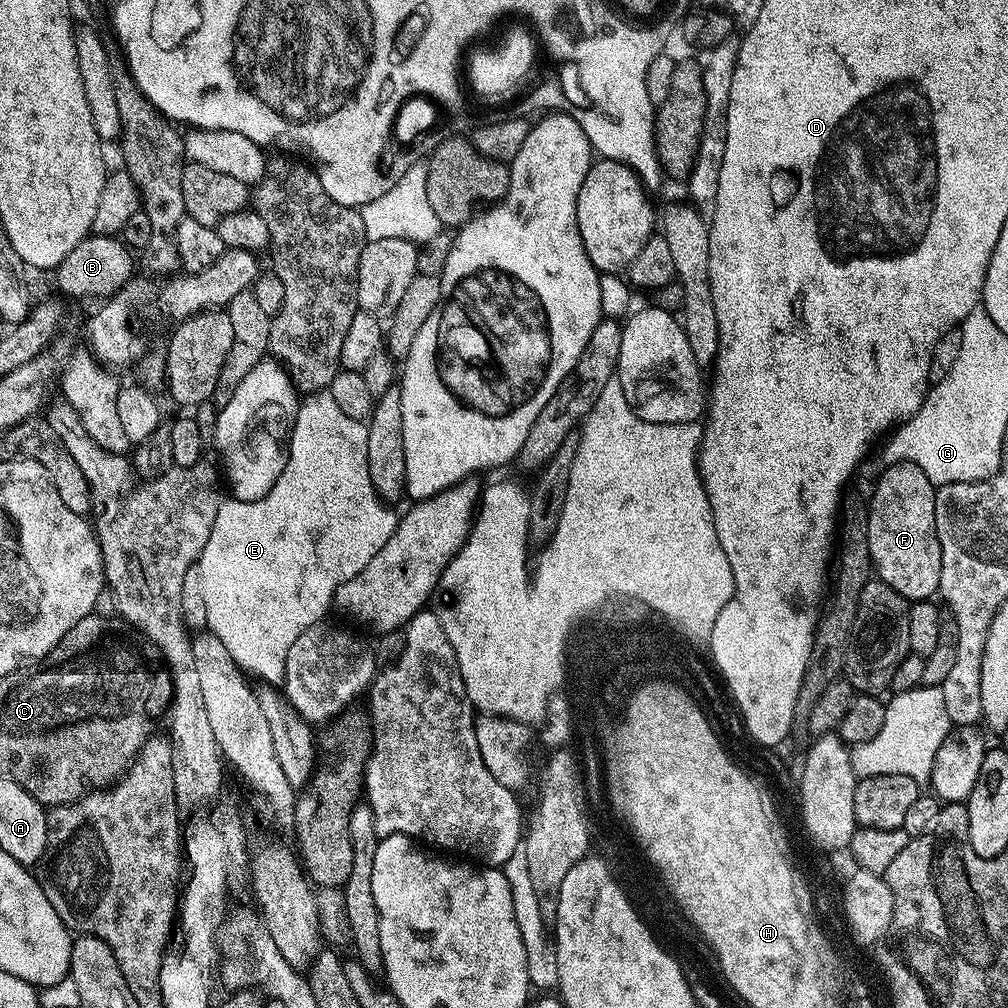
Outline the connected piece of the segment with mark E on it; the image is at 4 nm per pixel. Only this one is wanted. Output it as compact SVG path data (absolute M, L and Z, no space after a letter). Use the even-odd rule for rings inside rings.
M321 390L313 392L307 397L308 400L299 405L296 410L296 418L292 422L292 431L286 441L286 463L278 482L260 500L246 502L235 498L225 499L218 506L217 517L214 520L213 529L210 532L209 541L202 550L198 561L198 573L202 590L202 601L205 603L206 628L209 633L215 635L223 646L229 650L234 662L240 669L243 669L249 677L257 676L260 682L276 682L283 677L286 654L290 646L312 624L319 624L325 619L328 607L332 608L333 596L340 586L366 566L368 562L386 544L396 530L398 512L395 507L389 506L381 500L380 495L374 490L370 482L368 470L368 459L366 458L366 438L368 437L367 427L361 421L354 420L342 414L338 410L338 402L334 402L331 391Z

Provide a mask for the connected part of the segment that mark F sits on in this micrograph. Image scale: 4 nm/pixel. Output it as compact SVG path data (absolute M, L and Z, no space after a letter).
M903 460L897 464L889 464L883 469L880 481L876 484L876 493L872 501L867 501L868 509L868 558L872 562L875 579L881 580L890 586L904 600L915 602L917 600L932 600L940 591L940 543L934 522L934 498L936 488L910 462Z

